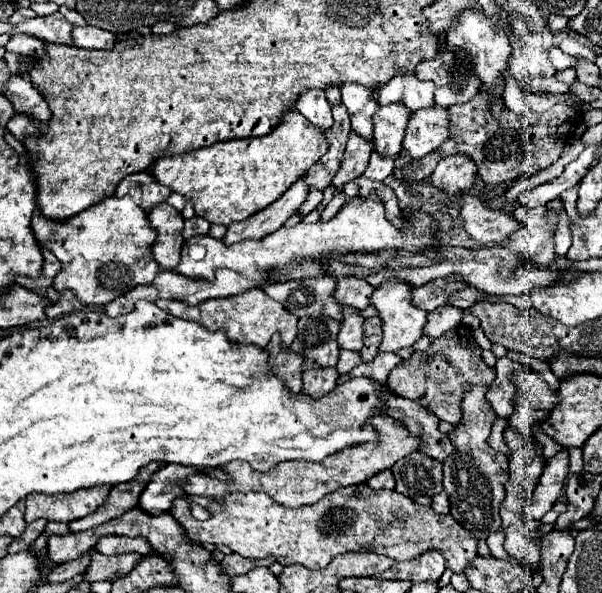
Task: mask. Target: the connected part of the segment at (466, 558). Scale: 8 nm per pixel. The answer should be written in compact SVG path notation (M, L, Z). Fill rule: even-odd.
M369 485L343 487L313 505L287 509L267 495L231 493L223 505L207 501L207 497L189 495L176 498L170 514L187 529L195 543L227 545L231 551L247 559L275 557L281 565L301 563L307 569L323 569L335 555L345 551L371 549L375 553L405 561L419 557L429 549L439 549L447 559L447 569L463 573L467 563L477 555L477 539L467 533L451 515L439 515L431 507L423 507L397 491L373 491ZM191 503L209 509L211 517L199 521L191 515Z

